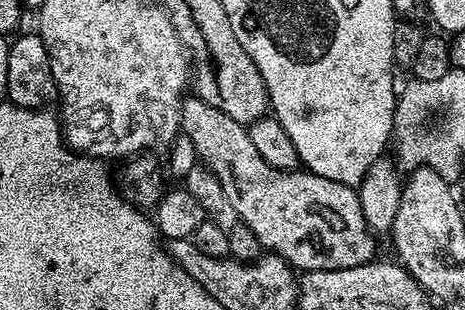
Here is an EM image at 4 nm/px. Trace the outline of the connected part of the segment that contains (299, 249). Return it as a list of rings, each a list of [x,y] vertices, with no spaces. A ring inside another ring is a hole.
[[[194,96],[184,97],[179,121],[182,133],[193,140],[198,161],[221,180],[221,188],[225,188],[227,205],[240,223],[248,226],[253,236],[259,241],[264,251],[277,254],[296,271],[304,272],[319,269],[345,269],[365,265],[376,257],[376,235],[372,234],[359,203],[359,191],[354,186],[337,184],[335,180],[325,180],[325,176],[317,176],[310,172],[288,172],[278,170],[265,160],[253,148],[253,140],[248,127],[230,119],[212,104]]]

